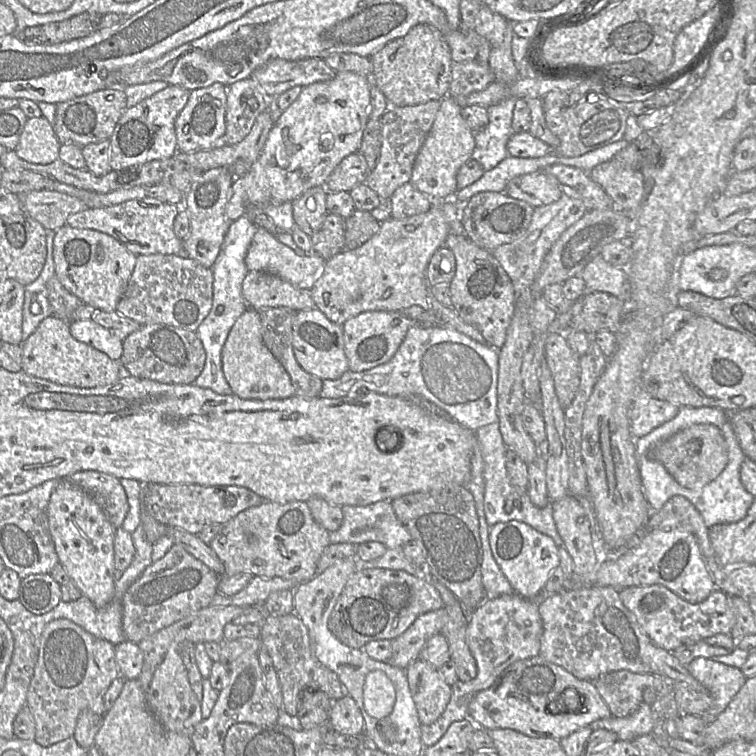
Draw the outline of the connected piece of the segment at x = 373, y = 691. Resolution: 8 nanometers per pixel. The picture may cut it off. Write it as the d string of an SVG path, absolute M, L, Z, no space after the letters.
M379 670L366 675L363 703L366 713L377 720L388 717L395 705L396 691L391 680Z

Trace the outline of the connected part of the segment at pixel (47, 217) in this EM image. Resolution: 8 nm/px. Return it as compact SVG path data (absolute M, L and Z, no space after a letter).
M52 190L30 191L17 196L20 199L24 213L39 222L45 230L57 231L66 224L69 216L88 209L81 200Z

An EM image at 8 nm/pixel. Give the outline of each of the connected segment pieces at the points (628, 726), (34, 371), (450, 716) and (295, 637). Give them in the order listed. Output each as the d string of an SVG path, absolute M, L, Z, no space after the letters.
M642 702L638 709L626 717L610 717L598 719L592 722L589 727L595 731L605 729L614 732L619 740L632 741L641 735L648 735L654 729L654 712L652 706Z
M56 316L46 318L22 343L22 371L62 386L91 389L105 387L127 377L120 361L110 359L95 348L77 341L70 332L70 323Z
M518 593L488 599L470 614L466 643L477 665L476 677L468 682L458 680L452 685L452 695L442 715L430 725L422 725L421 741L424 747L436 744L449 726L468 718L468 706L475 695L491 687L511 664L539 655L543 623L536 600L528 600Z
M296 613L267 616L259 639L272 659L282 691L282 710L287 714L296 716L305 690L324 692L332 701L347 695L337 674L317 659L308 629Z

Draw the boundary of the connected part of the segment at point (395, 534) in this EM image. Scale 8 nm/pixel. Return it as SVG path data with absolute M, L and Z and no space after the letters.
M378 501L367 506L341 506L343 521L340 528L329 533L329 541L361 543L376 541L387 549L405 546L412 537L397 518L390 501Z

